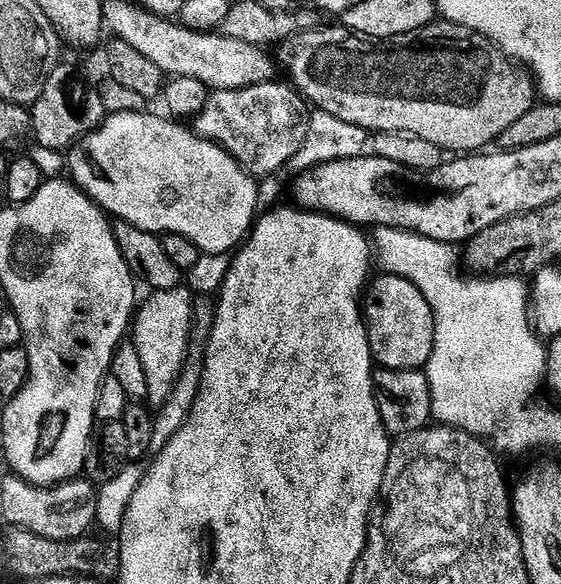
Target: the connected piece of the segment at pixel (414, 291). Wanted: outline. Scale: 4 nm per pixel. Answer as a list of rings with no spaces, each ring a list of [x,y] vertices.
[[[380,274],[366,289],[362,311],[368,325],[372,359],[379,367],[390,370],[427,369],[436,341],[436,319],[430,302],[426,302],[422,290],[418,290],[414,282],[401,276]]]

